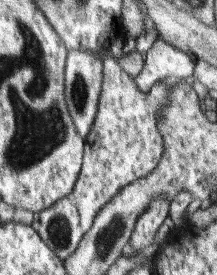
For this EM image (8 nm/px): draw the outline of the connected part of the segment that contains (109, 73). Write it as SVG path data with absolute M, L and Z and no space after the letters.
M108 49L108 57L103 60L103 84L98 100L98 112L90 133L84 140L82 168L69 196L58 200L52 206L40 212L33 213L32 228L42 237L42 240L56 252L61 259L68 258L78 247L78 243L90 227L100 209L124 187L146 174L150 174L163 155L162 134L159 130L161 120L160 110L169 103L169 93L173 86L162 84L158 80L149 92L141 92L134 83L133 76L128 75L120 66L118 58L113 57Z

